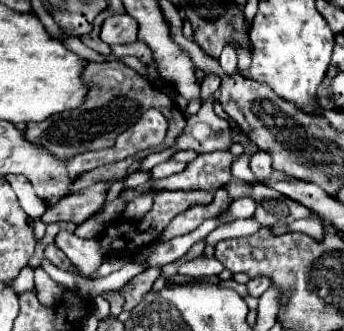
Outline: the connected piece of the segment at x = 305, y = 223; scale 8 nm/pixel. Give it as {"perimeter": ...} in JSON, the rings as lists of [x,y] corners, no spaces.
{"perimeter":[[[299,219],[299,221],[293,221],[289,225],[289,231],[301,231],[301,233],[313,237],[315,241],[323,241],[323,227],[315,219]]]}

